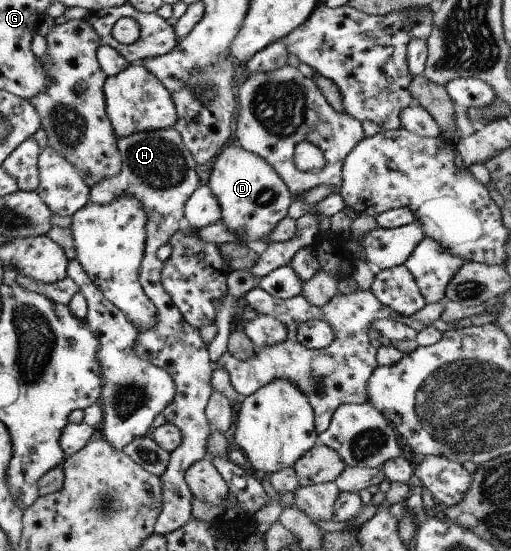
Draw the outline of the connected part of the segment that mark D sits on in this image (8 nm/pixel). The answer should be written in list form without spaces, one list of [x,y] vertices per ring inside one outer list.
[[[235,141],[226,144],[217,154],[208,184],[222,209],[221,221],[229,231],[237,234],[238,242],[243,245],[254,240],[268,244],[267,234],[287,215],[294,201],[286,183],[272,165]]]

